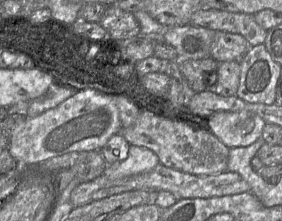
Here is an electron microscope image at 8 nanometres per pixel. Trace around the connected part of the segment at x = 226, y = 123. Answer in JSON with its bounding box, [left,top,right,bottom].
[206,111,266,149]

